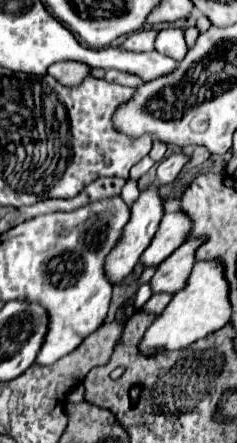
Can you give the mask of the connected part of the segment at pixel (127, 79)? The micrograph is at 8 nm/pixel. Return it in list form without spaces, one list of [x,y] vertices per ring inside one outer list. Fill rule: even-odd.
[[[108,70],[104,76],[106,82],[114,82],[114,84],[122,84],[122,86],[130,86],[136,88],[142,84],[142,80],[134,74],[126,74],[126,72],[118,72],[118,70]]]

